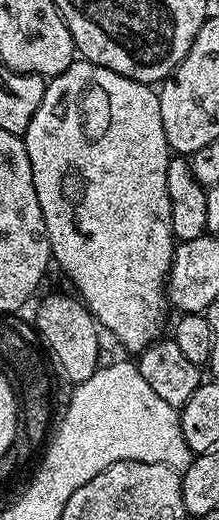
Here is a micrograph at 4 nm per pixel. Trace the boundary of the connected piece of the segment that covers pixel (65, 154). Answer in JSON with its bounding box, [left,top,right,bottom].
[22,62,177,353]

